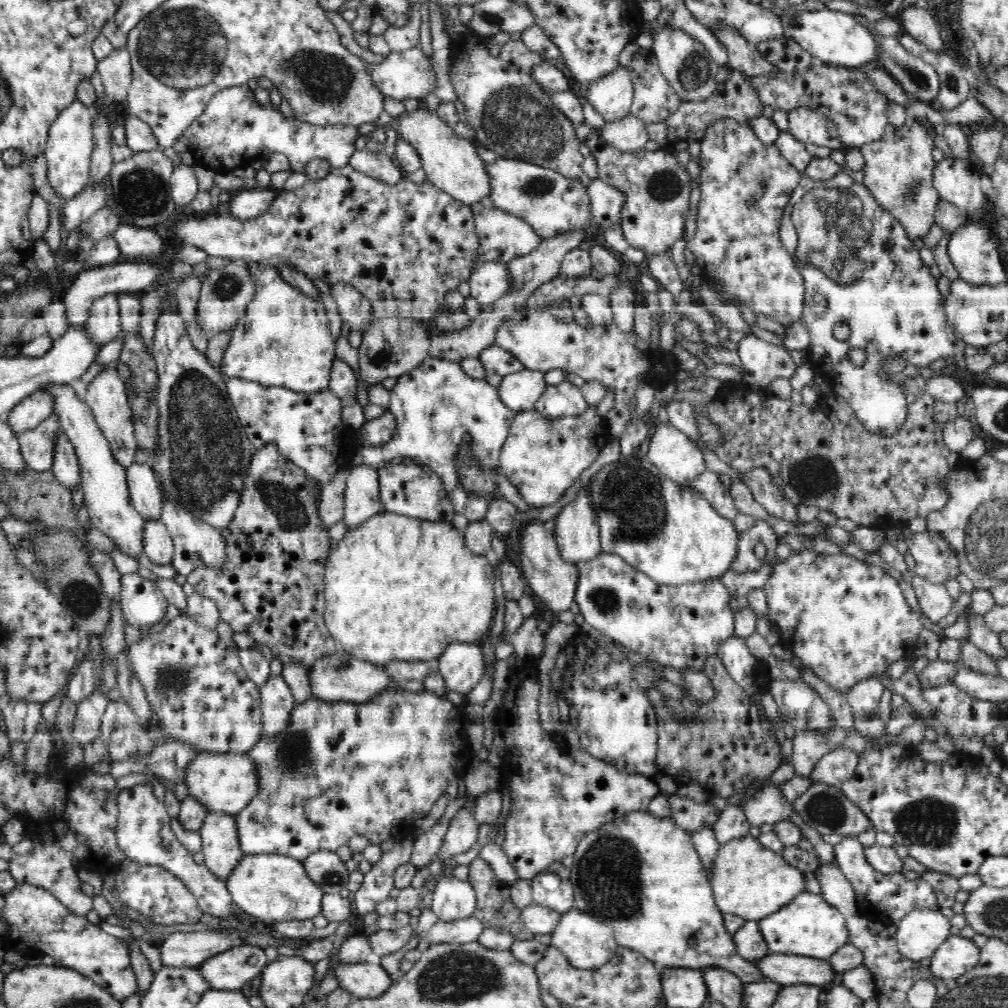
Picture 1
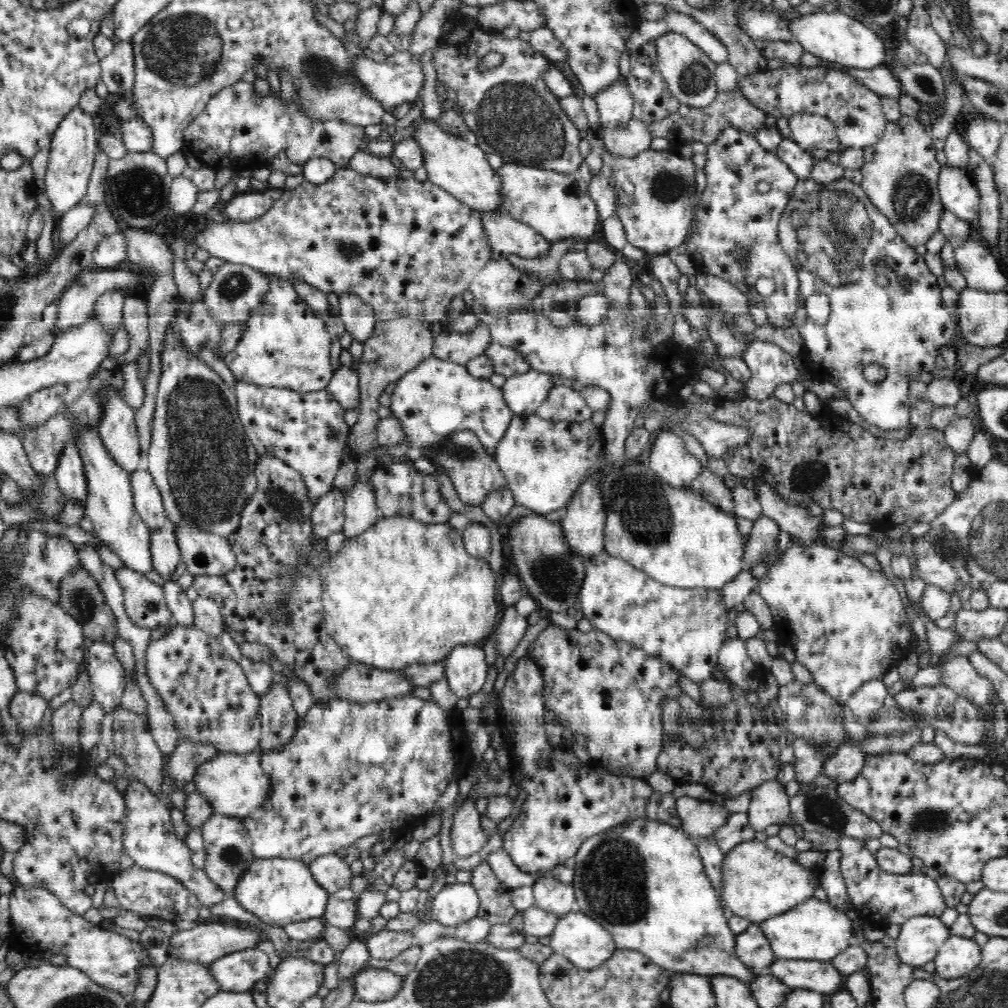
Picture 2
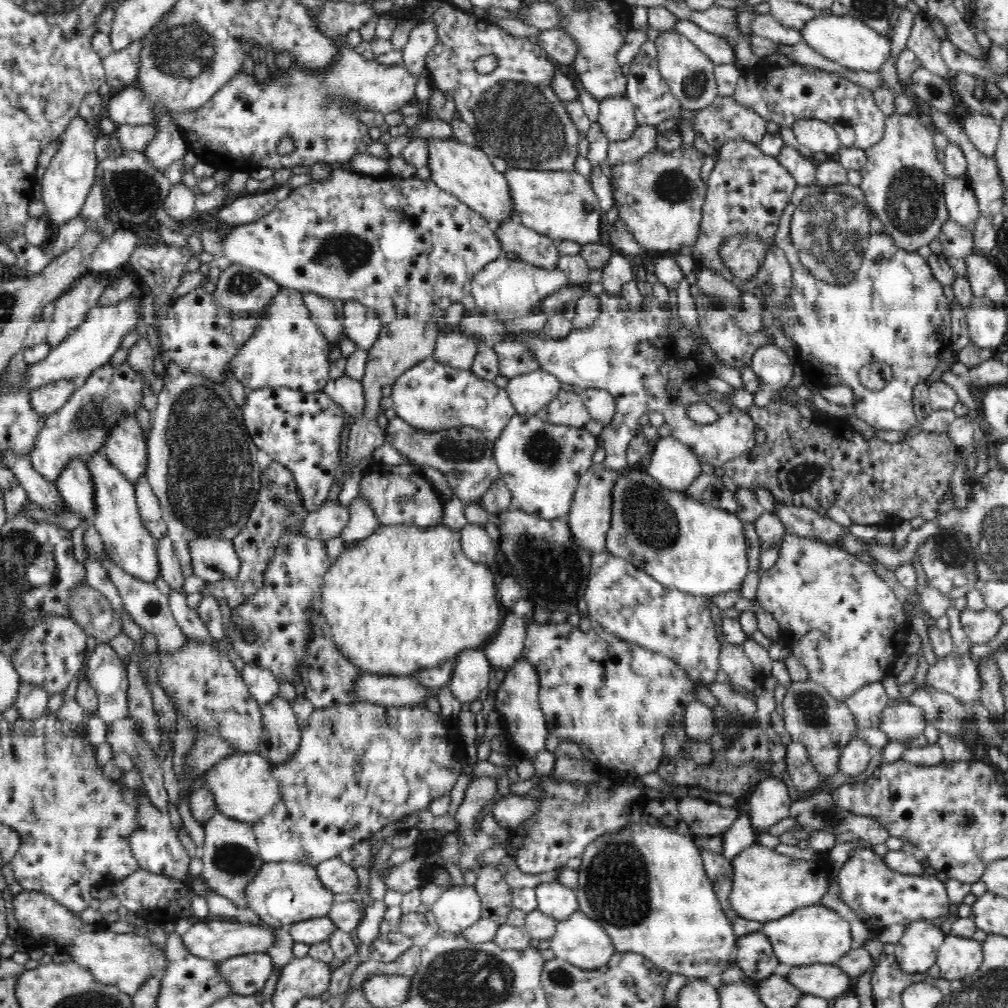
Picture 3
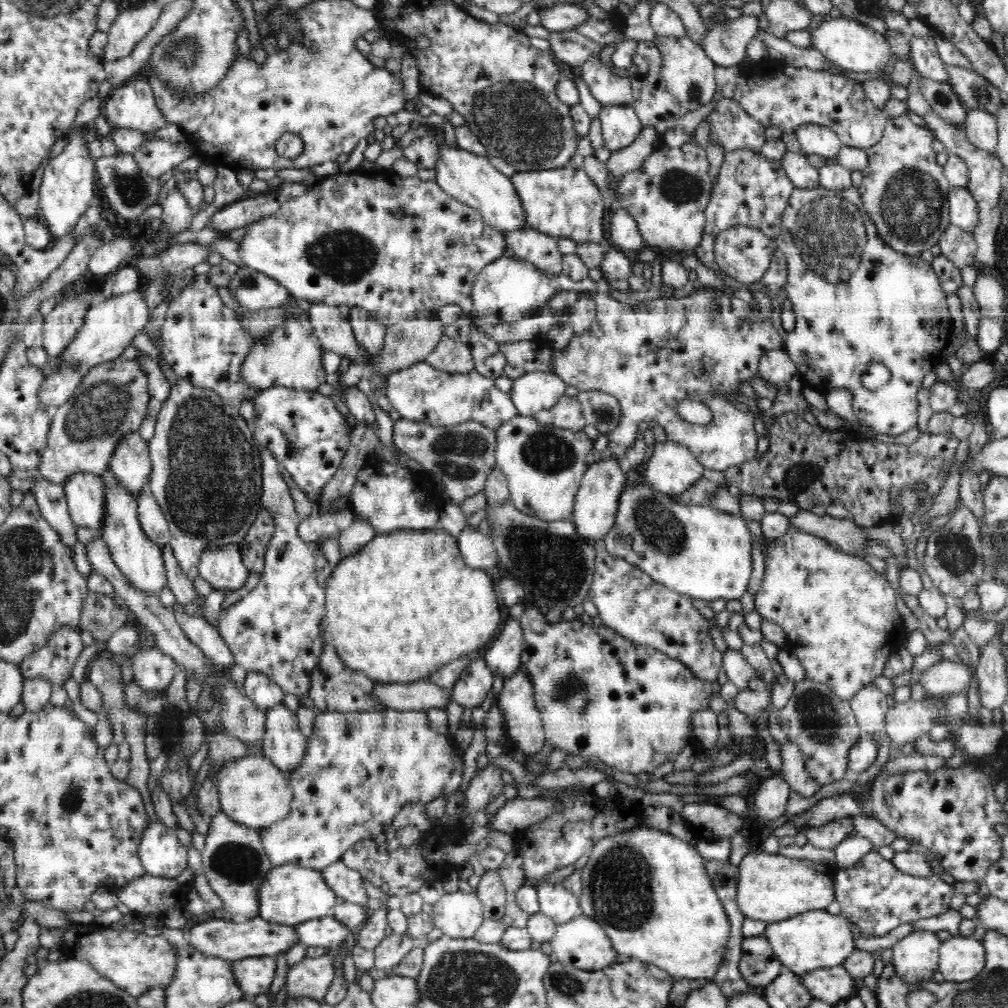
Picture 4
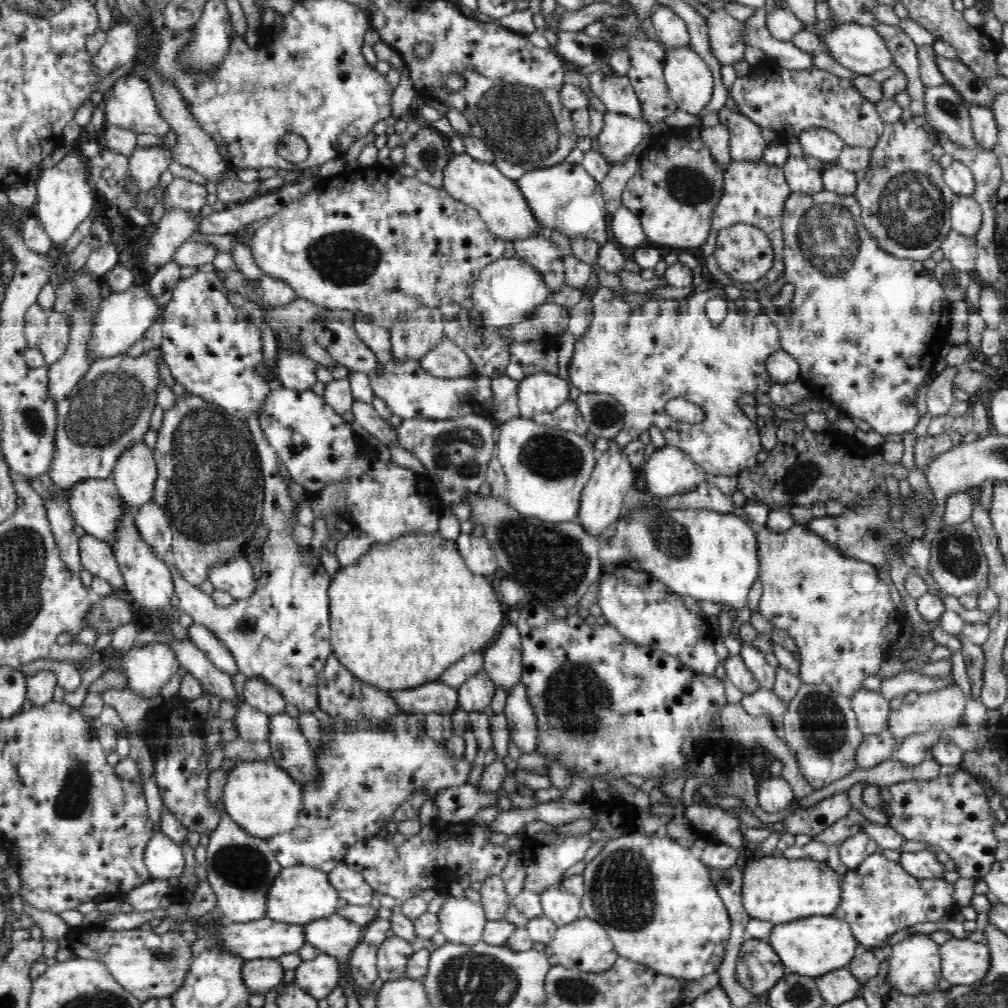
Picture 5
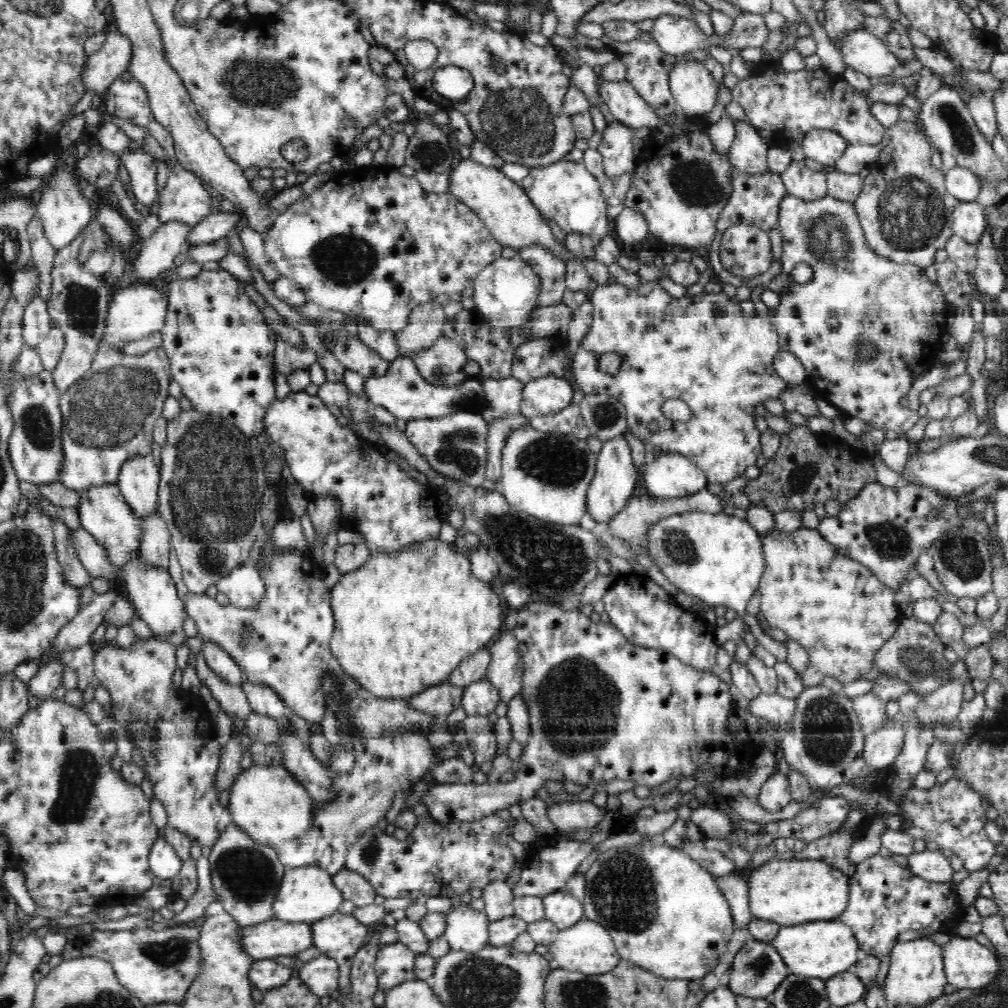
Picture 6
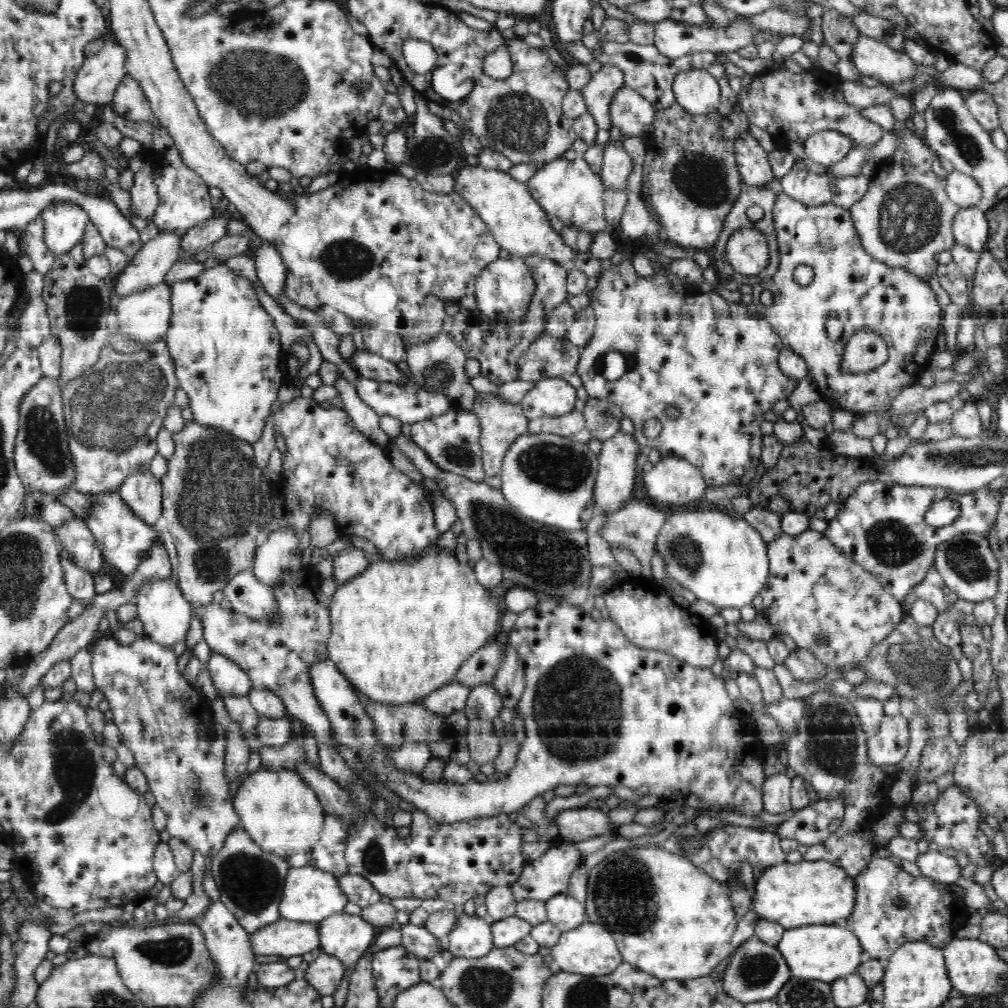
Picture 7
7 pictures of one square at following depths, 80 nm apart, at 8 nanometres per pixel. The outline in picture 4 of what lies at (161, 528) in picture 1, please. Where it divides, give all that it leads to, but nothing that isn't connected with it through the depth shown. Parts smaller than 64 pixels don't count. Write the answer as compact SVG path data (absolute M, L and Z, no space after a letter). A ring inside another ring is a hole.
M170 543L163 544L161 549L166 579L168 579L167 586L175 594L175 598L180 603L180 606L184 607L200 596L194 591L193 582L182 573L181 566L178 564L178 559L173 555Z

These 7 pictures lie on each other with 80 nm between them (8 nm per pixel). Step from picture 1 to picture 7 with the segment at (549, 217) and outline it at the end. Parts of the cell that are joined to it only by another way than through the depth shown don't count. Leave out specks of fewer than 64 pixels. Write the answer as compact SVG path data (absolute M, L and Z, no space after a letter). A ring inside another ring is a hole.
M578 156L574 160L560 157L545 163L525 183L542 210L558 216L564 225L568 224L592 234L608 229L604 218L605 186L601 175L596 174L582 156Z

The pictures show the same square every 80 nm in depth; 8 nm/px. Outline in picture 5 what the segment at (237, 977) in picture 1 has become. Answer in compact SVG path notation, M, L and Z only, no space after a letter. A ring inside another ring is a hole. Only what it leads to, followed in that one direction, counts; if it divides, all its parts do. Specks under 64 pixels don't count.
M257 958L244 961L241 977L250 994L266 995L271 988L283 985L284 971L277 959Z

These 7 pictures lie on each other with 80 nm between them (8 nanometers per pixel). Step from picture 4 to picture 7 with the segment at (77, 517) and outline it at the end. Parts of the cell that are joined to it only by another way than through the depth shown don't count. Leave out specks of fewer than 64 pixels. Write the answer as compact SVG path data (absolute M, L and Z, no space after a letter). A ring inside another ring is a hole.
M119 491L93 494L91 497L92 504L84 521L94 535L97 547L102 551L104 560L125 575L133 573L141 563L145 551L162 541L158 531L155 527L146 524L134 515L130 507L122 500Z

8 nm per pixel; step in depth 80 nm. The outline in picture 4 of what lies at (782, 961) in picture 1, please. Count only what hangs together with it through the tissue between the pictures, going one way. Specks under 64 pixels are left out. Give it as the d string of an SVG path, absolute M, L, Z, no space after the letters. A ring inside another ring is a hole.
M840 964L799 975L814 999L835 1005L856 995L859 982Z

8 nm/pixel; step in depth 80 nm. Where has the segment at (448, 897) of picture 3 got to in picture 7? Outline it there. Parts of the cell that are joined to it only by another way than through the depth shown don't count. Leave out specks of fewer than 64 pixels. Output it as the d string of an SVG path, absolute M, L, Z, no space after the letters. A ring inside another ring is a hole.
M465 913L458 917L456 926L447 934L445 942L454 956L464 958L485 957L495 947L491 922Z

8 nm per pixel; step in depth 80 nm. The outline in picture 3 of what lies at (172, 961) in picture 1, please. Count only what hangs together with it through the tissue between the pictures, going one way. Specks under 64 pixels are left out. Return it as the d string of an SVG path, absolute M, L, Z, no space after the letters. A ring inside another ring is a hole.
M193 920L192 927L186 934L181 935L186 950L200 958L213 959L214 961L225 961L226 959L248 953L264 953L274 944L276 929L261 923L250 924L246 921L223 922L222 920Z

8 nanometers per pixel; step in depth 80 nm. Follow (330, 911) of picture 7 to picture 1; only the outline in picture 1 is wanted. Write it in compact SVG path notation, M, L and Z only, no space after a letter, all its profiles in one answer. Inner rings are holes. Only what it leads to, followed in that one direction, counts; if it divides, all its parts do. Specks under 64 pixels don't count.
M282 854L245 855L225 883L240 909L264 923L309 920L321 914L323 890L310 880L303 862Z

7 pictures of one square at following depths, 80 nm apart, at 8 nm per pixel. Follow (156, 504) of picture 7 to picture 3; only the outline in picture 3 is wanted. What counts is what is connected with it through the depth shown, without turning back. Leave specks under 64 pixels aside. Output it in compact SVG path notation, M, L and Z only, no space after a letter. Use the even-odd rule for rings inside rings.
M135 416L120 419L107 432L104 453L126 480L134 484L144 476L147 467L147 442Z

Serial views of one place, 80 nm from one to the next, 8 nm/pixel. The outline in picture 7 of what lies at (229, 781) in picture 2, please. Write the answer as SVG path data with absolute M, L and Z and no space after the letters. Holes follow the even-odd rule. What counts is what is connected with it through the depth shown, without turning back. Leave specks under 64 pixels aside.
M257 769L244 779L234 797L234 811L240 817L242 829L263 850L287 861L296 852L314 850L322 838L326 812L318 796L296 771L288 769Z

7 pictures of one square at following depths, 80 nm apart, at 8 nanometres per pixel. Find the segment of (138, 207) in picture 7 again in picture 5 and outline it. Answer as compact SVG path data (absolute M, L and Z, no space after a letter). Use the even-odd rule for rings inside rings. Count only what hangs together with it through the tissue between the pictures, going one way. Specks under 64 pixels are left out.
M166 145L136 147L129 156L130 174L136 181L140 196L146 196L148 190L160 180L160 176L170 168L172 154Z

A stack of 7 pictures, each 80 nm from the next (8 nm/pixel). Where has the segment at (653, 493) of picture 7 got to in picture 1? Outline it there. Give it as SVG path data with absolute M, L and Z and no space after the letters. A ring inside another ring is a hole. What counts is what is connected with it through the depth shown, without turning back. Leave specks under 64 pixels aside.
M660 422L650 438L646 458L667 479L690 487L694 479L706 469L701 449L699 443L692 442L670 422Z

